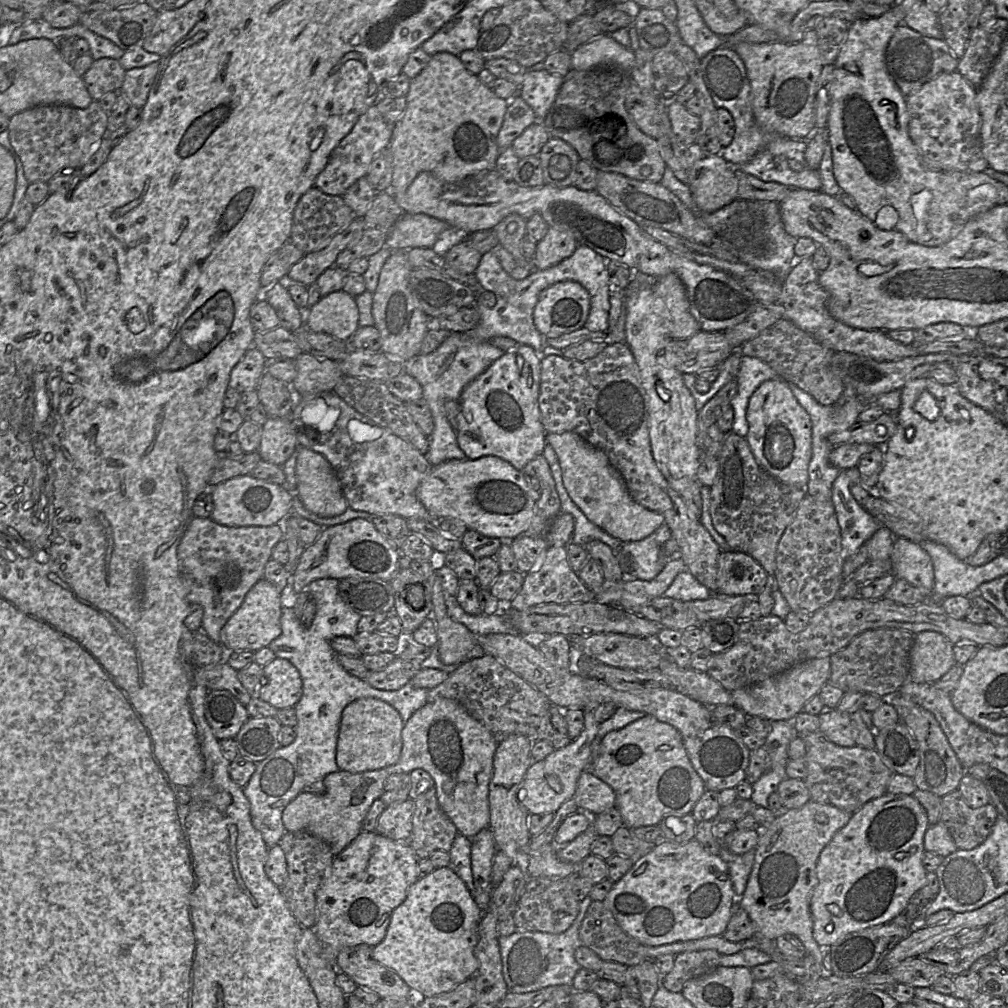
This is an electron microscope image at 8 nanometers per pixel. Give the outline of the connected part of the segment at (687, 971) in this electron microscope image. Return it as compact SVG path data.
M711 949L682 952L675 956L671 971L660 976L660 986L672 993L681 992L688 980L718 967L720 956Z

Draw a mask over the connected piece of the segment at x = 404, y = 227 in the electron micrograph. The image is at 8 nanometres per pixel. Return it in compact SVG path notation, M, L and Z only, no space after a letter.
M403 213L394 224L385 246L393 251L431 248L439 235L449 228L453 227L426 214Z

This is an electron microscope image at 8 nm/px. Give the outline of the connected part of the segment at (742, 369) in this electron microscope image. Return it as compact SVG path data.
M741 356L737 374L738 391L731 400L734 409L732 431L746 437L749 431L747 408L752 394L767 380L781 377L764 361L756 357Z

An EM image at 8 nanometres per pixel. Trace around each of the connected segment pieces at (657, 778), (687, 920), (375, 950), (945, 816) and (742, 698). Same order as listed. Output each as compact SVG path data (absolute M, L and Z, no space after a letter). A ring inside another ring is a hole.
M652 715L607 733L589 770L614 790L615 808L621 814L623 826L629 829L659 826L668 816L691 813L706 790L687 756L680 732Z
M691 839L684 843L664 840L659 844L655 844L650 851L639 859L633 859L633 866L627 873L613 884L613 887L603 900L605 906L611 911L615 920L631 938L640 944L650 947L671 944L679 941L697 940L709 936L722 936L732 913L732 906L737 901L732 882L728 873L728 867L725 861L719 856L706 851L696 839Z
M449 867L436 868L409 887L406 899L391 914L385 938L372 947L372 957L395 971L410 989L425 998L447 993L473 976L478 969L475 947L482 914L459 876Z
M959 788L942 796L940 821L948 828L958 849L971 850L982 844L996 822L998 812L990 802L979 808L970 807L964 800Z
M830 656L813 658L800 662L790 669L769 677L749 687L739 688L731 692L733 705L748 716L757 716L766 720L788 720L803 711L804 705L821 688L829 682L831 659Z

